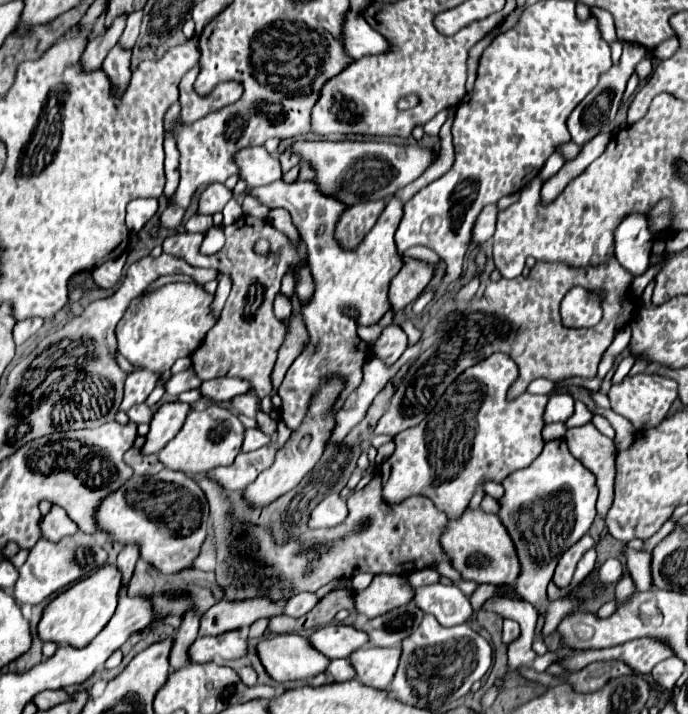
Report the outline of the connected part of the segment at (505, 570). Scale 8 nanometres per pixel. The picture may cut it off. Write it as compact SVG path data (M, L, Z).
M466 508L458 520L448 520L446 530L442 530L440 546L442 552L450 558L452 568L456 568L464 580L472 580L476 584L510 586L516 582L520 574L520 564L516 558L514 544L506 528L502 526L500 518L496 518L496 514L486 514L480 508L476 510Z

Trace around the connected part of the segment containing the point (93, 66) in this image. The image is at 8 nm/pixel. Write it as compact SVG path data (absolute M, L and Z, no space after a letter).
M126 14L118 16L112 26L108 26L102 34L98 34L96 38L92 38L88 42L88 48L82 54L82 64L86 66L86 70L98 70L106 58L106 54L110 52L110 48L118 42L118 38L122 36L126 26Z

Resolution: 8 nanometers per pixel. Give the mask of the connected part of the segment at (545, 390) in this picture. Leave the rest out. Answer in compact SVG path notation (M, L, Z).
M538 378L528 386L528 392L534 395L549 395L554 389L554 383L546 378Z

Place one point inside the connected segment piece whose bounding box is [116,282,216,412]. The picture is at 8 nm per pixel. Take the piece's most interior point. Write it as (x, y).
(170, 322)

